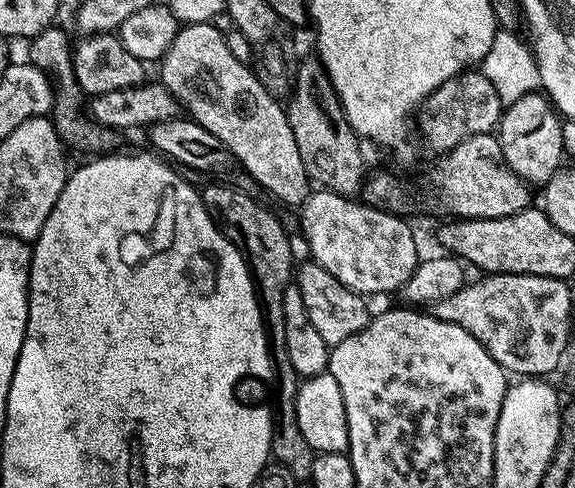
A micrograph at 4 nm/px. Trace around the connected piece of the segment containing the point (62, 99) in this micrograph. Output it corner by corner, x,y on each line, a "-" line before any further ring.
48,26
40,34
33,36
29,40
30,55
28,55
28,62
34,67
39,67
56,84
54,88
52,120
54,128
58,131
63,144
67,148
79,147
82,151
91,151
89,153
91,156
101,157
113,152
117,148
114,146
117,145
120,135
117,130
105,127
92,119
84,110
84,92
78,86
78,82
74,76
74,60
72,58
70,39
66,36
65,29
58,26

